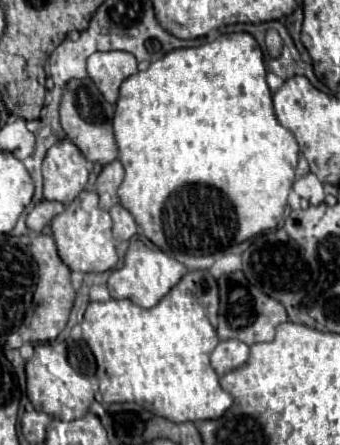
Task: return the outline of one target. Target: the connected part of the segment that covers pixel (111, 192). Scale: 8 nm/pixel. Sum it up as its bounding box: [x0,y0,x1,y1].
[96,159,124,209]

